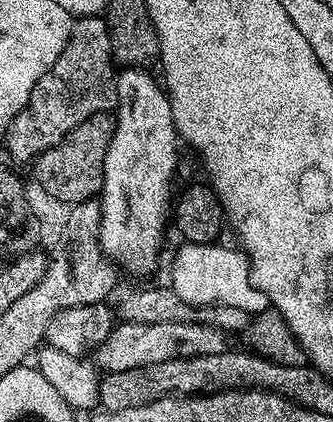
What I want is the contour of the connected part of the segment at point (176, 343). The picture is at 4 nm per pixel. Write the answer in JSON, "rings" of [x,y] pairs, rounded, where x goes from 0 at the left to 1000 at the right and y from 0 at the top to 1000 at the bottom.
{"rings":[[[363,763],[330,782],[294,825],[279,827],[273,858],[303,886],[405,877],[444,863],[658,839],[679,832],[676,803],[673,780],[598,763]]]}

